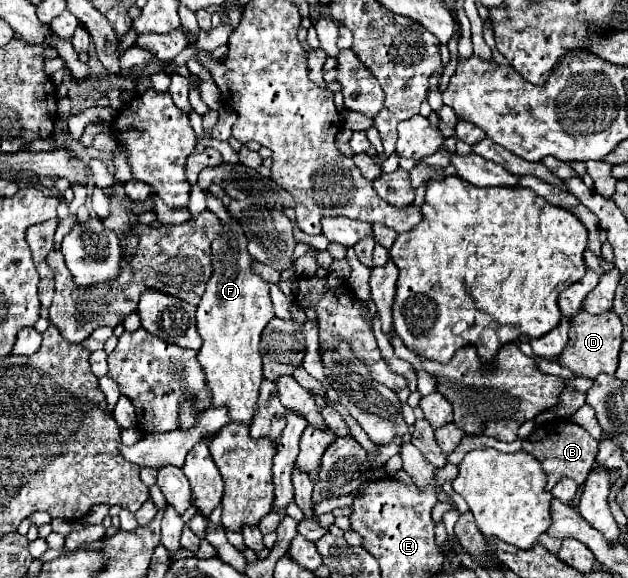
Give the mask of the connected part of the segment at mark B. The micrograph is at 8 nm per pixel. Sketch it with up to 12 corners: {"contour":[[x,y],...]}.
{"contour":[[569,418],[535,426],[521,450],[581,486],[599,442]]}

